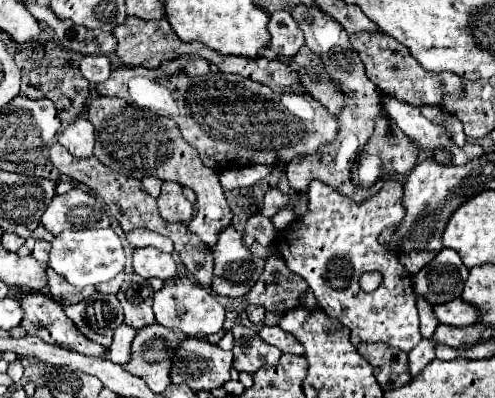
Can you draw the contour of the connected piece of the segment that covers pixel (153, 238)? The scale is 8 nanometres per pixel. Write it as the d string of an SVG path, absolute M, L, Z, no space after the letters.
M133 229L127 233L127 241L131 243L133 249L137 247L155 247L155 249L161 249L165 253L171 253L173 251L173 243L163 237L163 235L157 235L149 229Z

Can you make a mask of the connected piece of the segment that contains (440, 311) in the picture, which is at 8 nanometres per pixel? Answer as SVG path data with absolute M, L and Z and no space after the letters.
M453 299L443 305L435 305L433 313L439 319L439 323L449 327L455 327L455 325L467 327L475 321L475 309L471 309L471 305L463 305L463 301L459 299Z

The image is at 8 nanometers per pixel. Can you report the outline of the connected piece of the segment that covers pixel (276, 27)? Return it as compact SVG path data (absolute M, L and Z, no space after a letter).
M275 11L269 19L269 35L271 35L271 49L277 55L293 57L303 45L303 31L299 29L299 23L291 17L289 11Z

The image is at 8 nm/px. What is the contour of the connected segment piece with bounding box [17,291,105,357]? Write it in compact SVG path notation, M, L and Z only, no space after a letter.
M23 291L17 295L17 301L21 303L21 309L25 313L21 327L27 331L27 335L37 335L39 339L43 339L49 345L59 345L67 351L75 351L75 353L83 353L83 355L93 355L93 357L103 357L105 347L97 345L93 341L87 341L87 337L83 337L79 333L79 329L75 329L75 325L71 325L71 319L65 315L61 303L53 301L47 293L41 291Z

